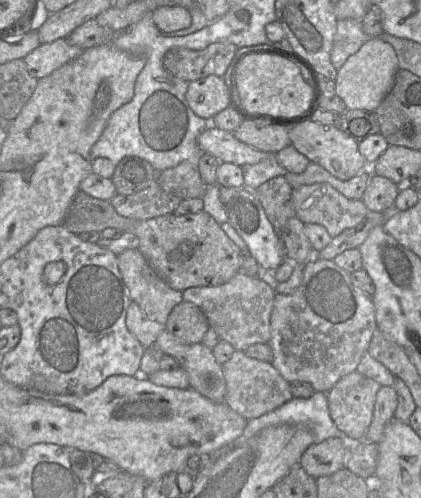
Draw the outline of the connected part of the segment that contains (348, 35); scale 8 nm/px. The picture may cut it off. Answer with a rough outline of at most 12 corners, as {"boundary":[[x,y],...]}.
{"boundary":[[338,20],[331,63],[339,70],[370,38],[361,21]]}

